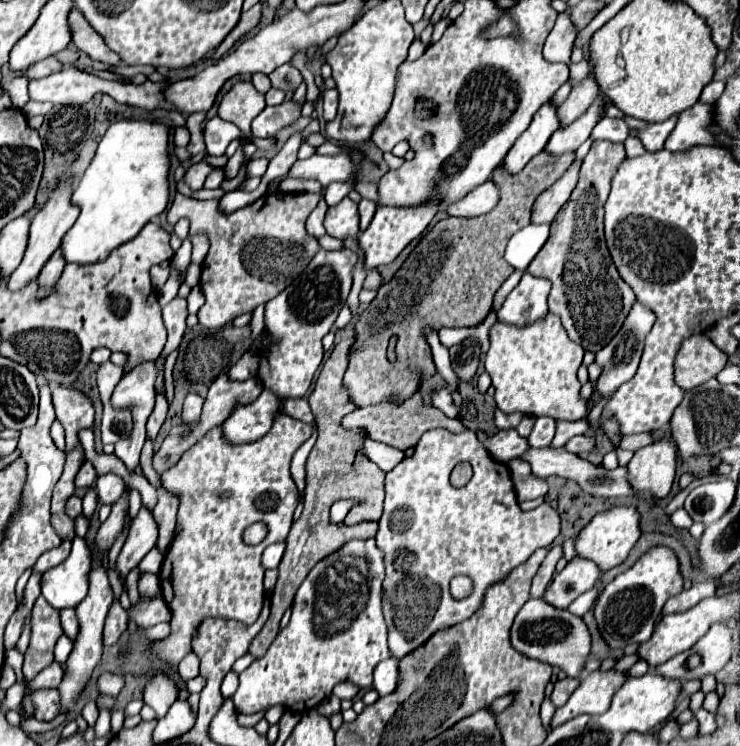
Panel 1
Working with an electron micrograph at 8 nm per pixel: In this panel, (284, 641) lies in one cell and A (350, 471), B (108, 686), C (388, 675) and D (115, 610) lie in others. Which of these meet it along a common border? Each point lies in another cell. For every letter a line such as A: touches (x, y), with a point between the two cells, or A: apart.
A: touches (330, 554)
B: apart
C: touches (375, 667)
D: apart

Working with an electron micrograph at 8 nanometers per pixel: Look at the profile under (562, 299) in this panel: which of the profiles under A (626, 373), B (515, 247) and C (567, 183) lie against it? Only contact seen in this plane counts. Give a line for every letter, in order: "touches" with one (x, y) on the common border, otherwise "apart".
A: touches (619, 329)
B: touches (539, 249)
C: touches (571, 192)

